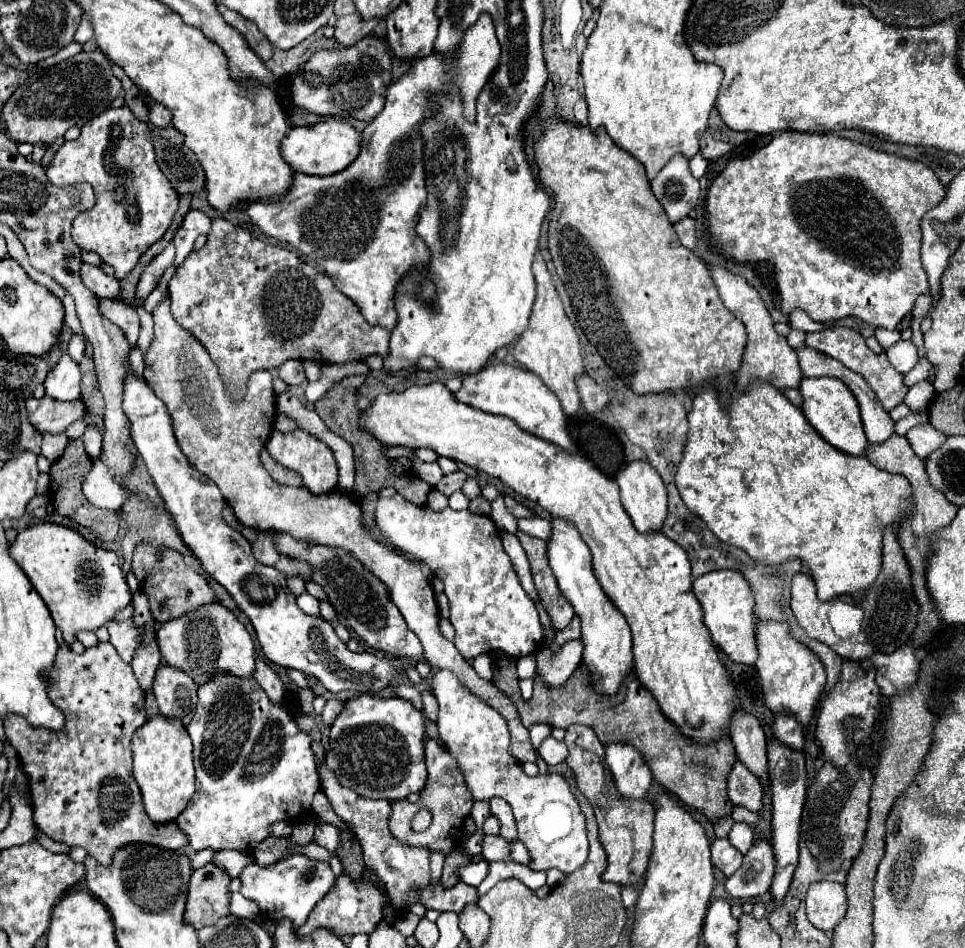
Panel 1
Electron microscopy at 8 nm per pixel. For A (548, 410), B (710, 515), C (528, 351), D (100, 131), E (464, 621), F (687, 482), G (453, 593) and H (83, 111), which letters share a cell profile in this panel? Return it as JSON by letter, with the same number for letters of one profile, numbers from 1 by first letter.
{"A":1,"B":2,"C":3,"D":4,"E":5,"F":2,"G":5,"H":6}

